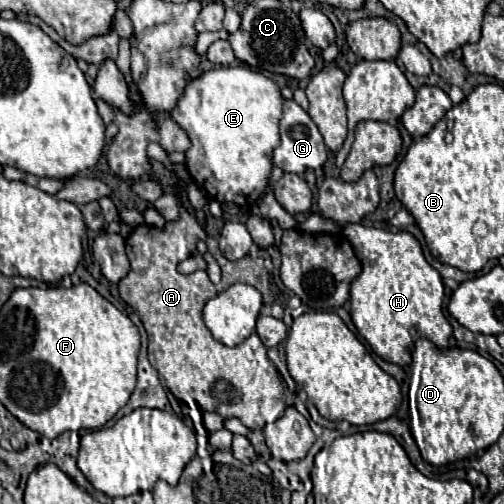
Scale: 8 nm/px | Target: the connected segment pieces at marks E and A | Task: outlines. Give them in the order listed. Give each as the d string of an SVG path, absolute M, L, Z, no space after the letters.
M218 66L198 78L192 78L170 118L188 134L192 146L186 150L186 168L208 198L216 202L234 202L242 208L258 202L266 190L272 170L272 150L278 146L278 122L282 116L282 96L278 86L260 72L246 66Z
M180 184L176 188L178 188L176 198L180 204L180 218L166 222L164 228L142 224L142 226L134 228L132 234L128 236L126 254L130 260L130 272L118 284L120 296L128 306L132 302L132 306L136 308L136 312L146 328L146 334L148 334L148 360L158 370L162 384L176 398L180 396L178 392L190 392L202 410L216 412L222 418L234 416L246 428L260 430L260 428L264 428L264 424L275 422L276 418L280 418L282 412L286 410L286 404L282 400L284 386L282 386L280 374L278 374L276 366L270 362L270 358L266 356L266 347L262 344L262 340L256 336L256 333L252 334L244 344L228 347L216 342L212 338L210 330L204 326L202 306L206 304L206 300L216 296L216 288L210 282L206 270L196 270L192 274L180 274L176 270L176 266L180 260L184 260L186 256L196 252L198 240L206 240L206 230L202 228L206 222L206 214L202 210L184 208L184 204L180 202Z

